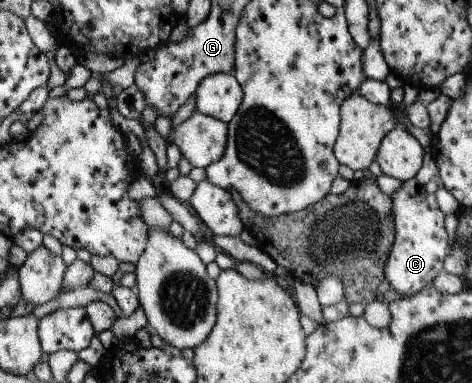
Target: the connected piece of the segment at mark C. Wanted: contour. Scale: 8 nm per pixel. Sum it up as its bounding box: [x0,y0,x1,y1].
[383,178,449,297]

